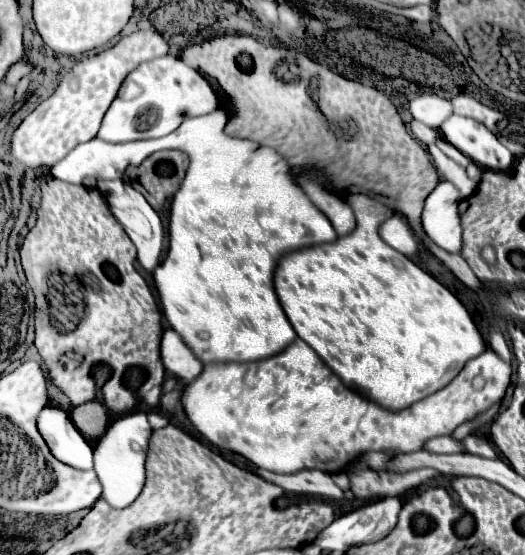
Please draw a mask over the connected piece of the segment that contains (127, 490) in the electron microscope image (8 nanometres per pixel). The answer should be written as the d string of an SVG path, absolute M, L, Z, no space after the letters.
M132 413L124 415L118 421L114 421L106 433L100 437L94 449L94 469L98 473L98 479L102 483L102 497L108 505L116 509L124 509L136 501L136 497L144 489L146 481L146 471L144 471L144 461L146 461L146 451L148 451L148 439L150 439L150 425L146 415Z

